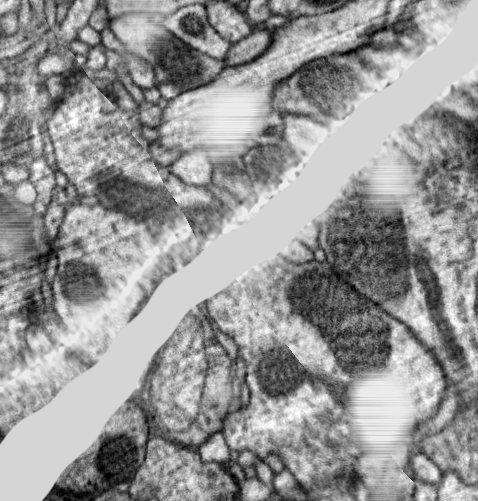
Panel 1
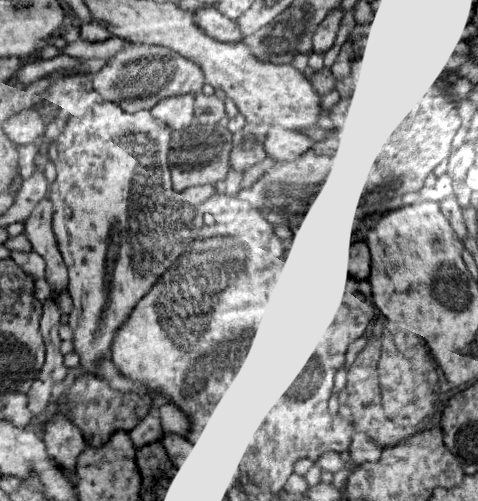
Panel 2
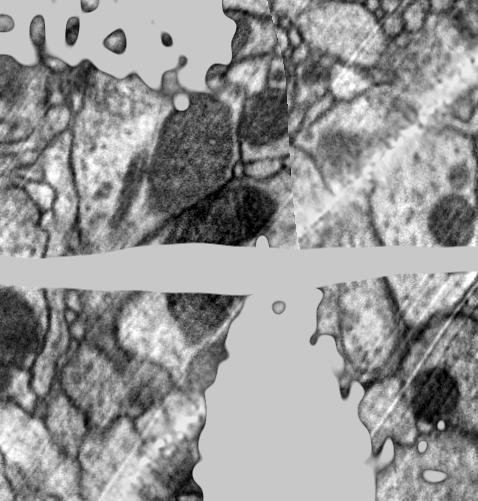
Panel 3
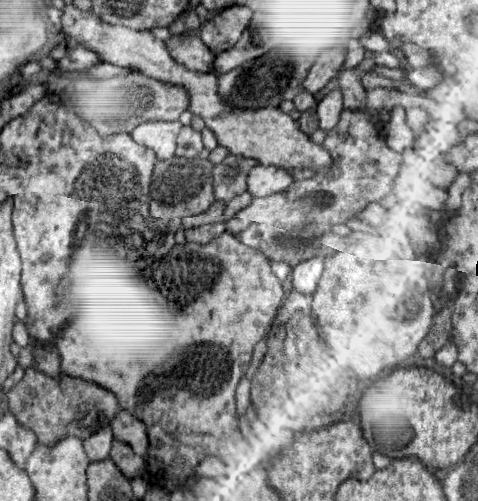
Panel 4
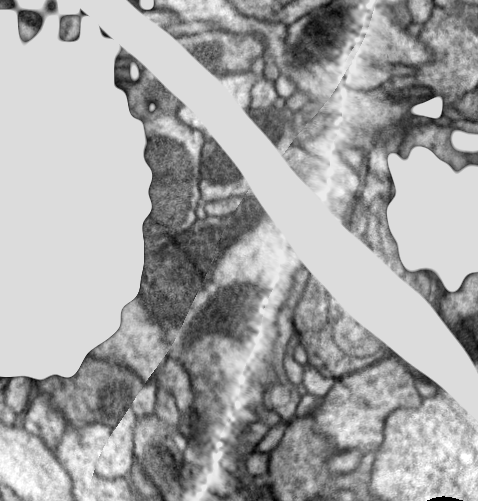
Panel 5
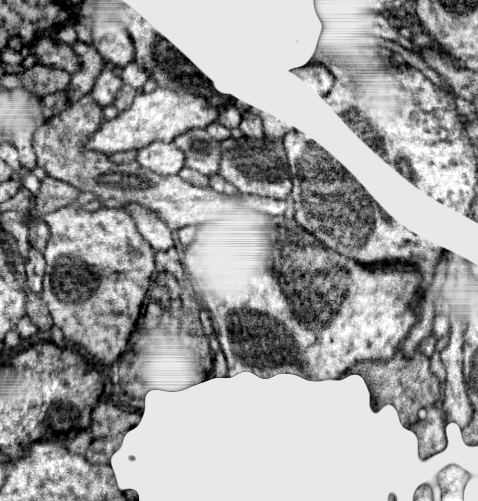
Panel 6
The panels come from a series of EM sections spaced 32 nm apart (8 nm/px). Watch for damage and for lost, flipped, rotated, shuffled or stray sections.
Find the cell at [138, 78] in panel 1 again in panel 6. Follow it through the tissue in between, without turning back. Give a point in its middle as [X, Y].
[107, 36]

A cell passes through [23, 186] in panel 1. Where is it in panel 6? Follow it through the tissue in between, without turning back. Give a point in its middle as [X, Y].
[0, 193]

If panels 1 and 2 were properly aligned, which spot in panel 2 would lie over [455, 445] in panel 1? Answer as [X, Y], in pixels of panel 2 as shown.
[112, 409]

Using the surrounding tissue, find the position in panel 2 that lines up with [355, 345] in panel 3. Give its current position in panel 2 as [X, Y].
[395, 405]

